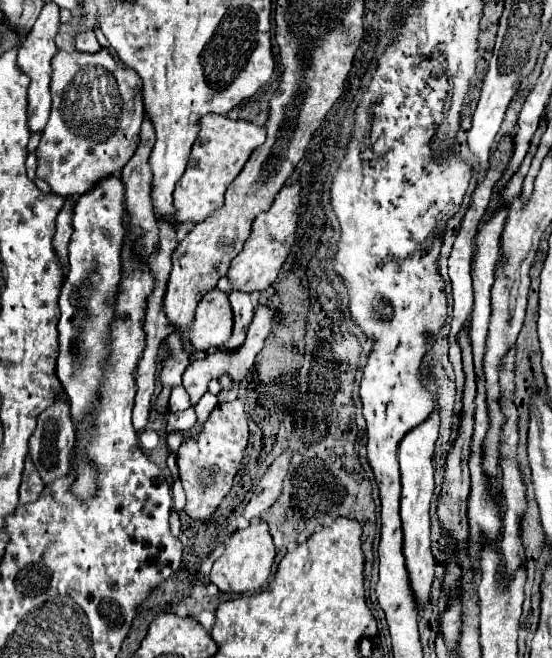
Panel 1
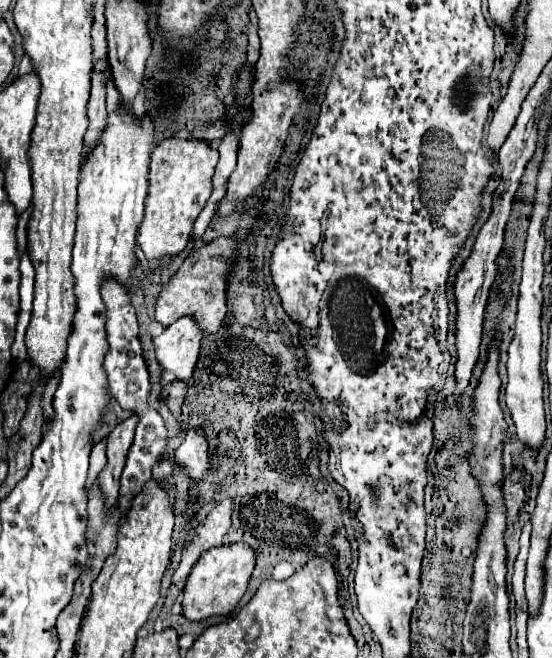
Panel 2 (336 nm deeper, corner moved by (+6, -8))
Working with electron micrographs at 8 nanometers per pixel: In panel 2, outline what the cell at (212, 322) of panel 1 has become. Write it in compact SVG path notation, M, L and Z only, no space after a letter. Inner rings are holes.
M180 317L162 335L154 337L154 349L162 369L172 371L180 381L188 381L200 359L204 331L194 317Z

